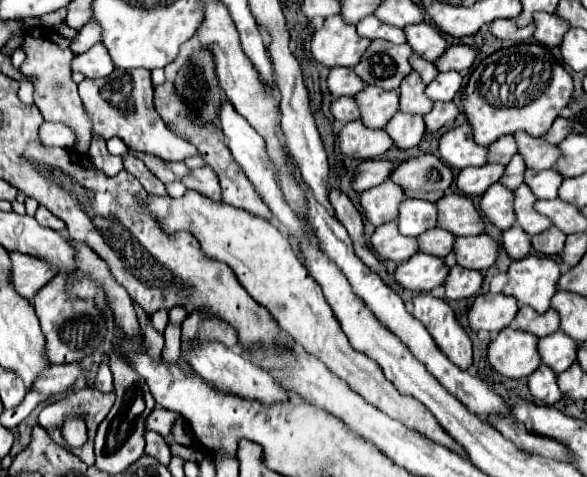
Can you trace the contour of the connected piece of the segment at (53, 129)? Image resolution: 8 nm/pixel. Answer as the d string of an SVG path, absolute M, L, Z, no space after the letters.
M44 122L40 126L40 138L46 146L74 148L76 144L76 132L62 122Z

